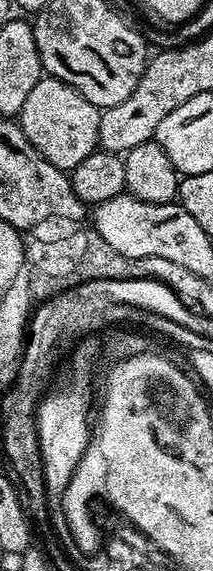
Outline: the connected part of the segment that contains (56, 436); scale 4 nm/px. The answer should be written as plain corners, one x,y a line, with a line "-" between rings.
76,355
71,366
59,368
50,390
36,408
40,466
44,490
48,496
47,514
52,515
52,531
60,538
59,546
68,553
75,552
76,545
70,533
70,525
66,523
66,513
63,512
63,497
66,485
70,483
70,477
74,477
76,466
82,461
93,433
93,428
88,427
88,418
91,415
93,418
94,409
88,403
88,395
84,395
84,391
88,391
88,359
80,359
80,355

